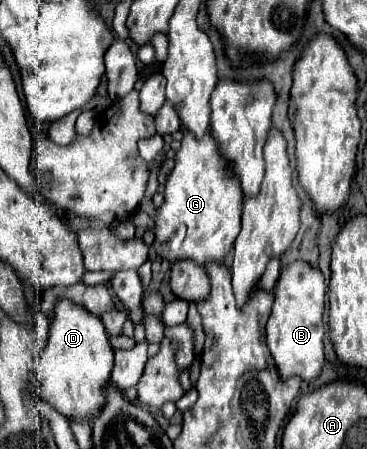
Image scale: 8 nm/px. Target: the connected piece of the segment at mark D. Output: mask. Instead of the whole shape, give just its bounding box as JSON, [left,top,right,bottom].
[32,299,114,419]

